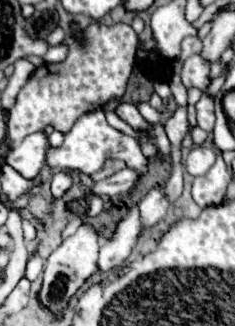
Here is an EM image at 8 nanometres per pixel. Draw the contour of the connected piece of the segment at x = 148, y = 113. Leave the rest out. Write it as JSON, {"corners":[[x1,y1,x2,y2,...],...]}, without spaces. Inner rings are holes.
{"corners":[[140,103,138,105,138,109,140,109,140,113,142,113,142,117,148,121,148,123,152,123,152,125,158,125,158,123,164,123,172,113,170,111,159,112,150,106,149,103]]}

